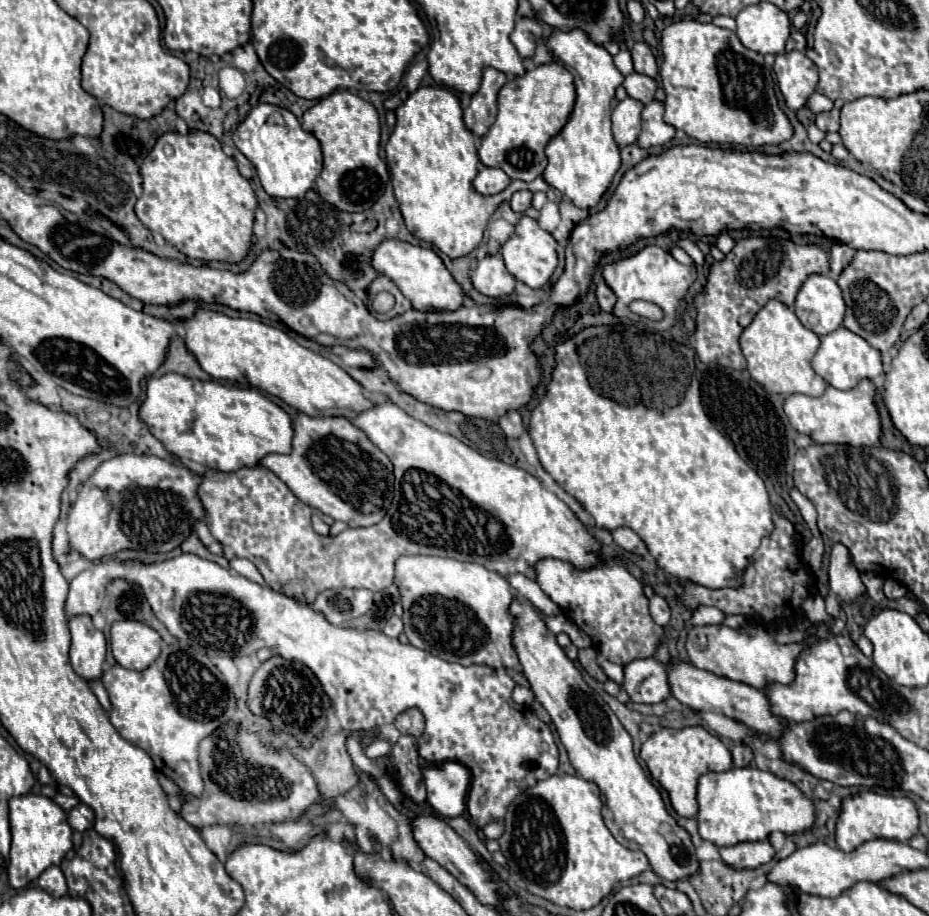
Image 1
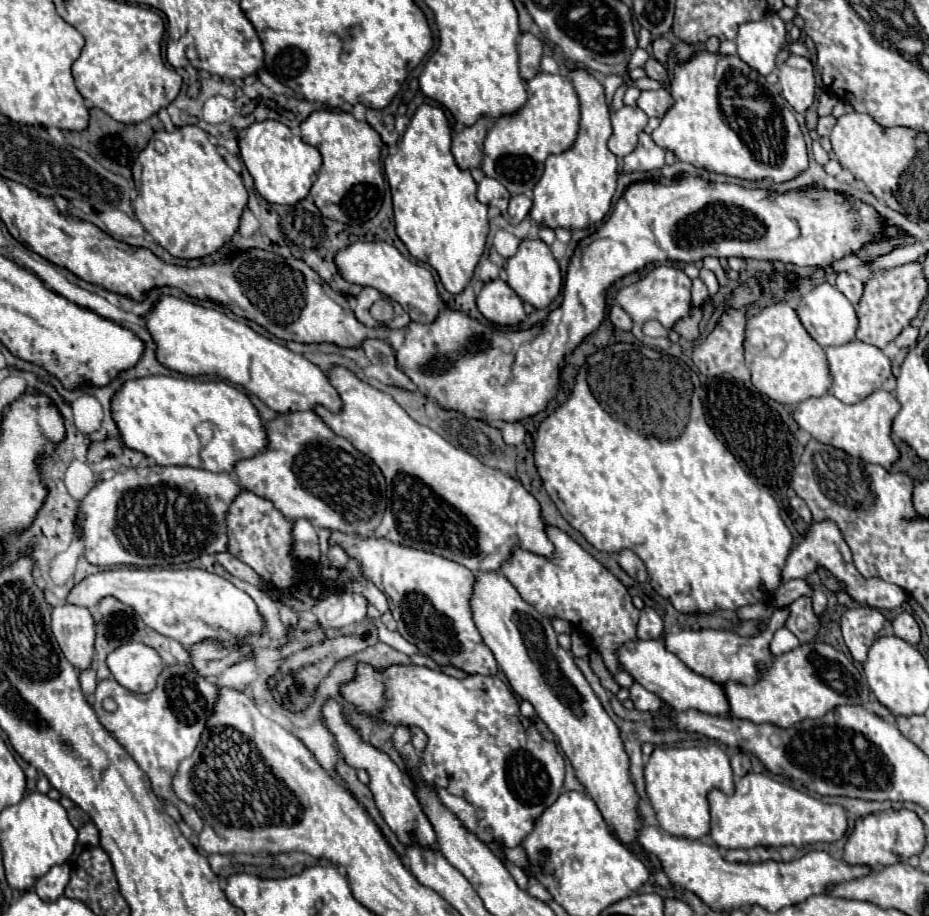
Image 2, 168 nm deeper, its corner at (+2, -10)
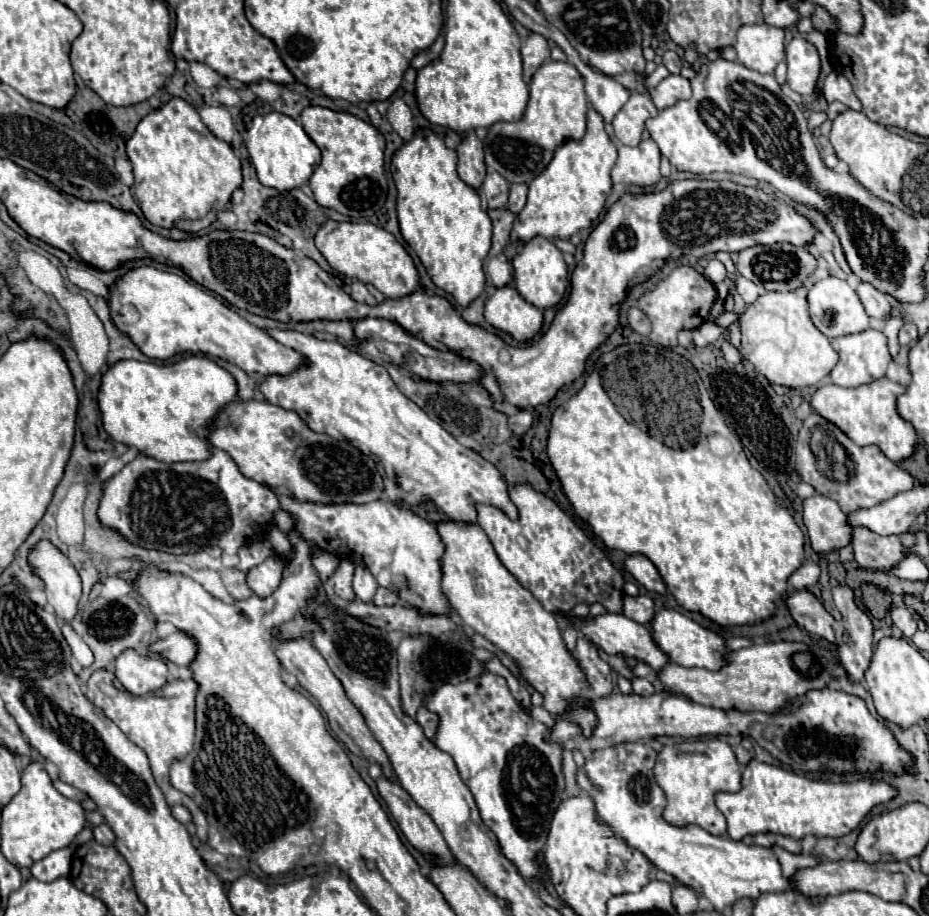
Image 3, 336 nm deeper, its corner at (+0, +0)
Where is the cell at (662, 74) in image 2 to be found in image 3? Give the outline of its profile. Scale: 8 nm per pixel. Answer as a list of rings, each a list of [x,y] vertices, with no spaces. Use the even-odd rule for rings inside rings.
[[[666,51],[666,53],[662,55],[662,65],[664,65],[670,73],[680,73],[680,69],[682,69],[682,59],[678,57],[678,53]]]

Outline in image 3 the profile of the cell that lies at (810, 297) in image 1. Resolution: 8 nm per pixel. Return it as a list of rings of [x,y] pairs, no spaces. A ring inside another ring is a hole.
[[[826,277],[816,281],[808,289],[808,305],[810,305],[810,319],[814,325],[830,339],[840,337],[840,335],[850,335],[850,333],[860,333],[868,329],[868,315],[856,295],[856,291],[838,277]]]

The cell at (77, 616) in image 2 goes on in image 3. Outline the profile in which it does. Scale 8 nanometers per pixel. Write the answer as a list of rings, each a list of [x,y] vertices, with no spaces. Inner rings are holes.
[[[40,541],[28,557],[36,575],[44,579],[48,603],[62,623],[72,623],[82,597],[82,581],[66,555],[50,541]]]

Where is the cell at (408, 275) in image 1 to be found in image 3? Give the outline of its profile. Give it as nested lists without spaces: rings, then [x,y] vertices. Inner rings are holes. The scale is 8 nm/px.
[[[326,221],[326,225],[322,225],[322,229],[316,233],[316,247],[334,271],[374,285],[390,299],[406,297],[418,287],[420,273],[408,251],[396,241],[392,233],[372,223]]]

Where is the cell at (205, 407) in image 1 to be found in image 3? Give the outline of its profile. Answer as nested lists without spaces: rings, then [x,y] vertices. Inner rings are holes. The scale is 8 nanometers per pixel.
[[[188,355],[170,365],[118,361],[102,377],[98,405],[108,435],[136,447],[158,461],[204,461],[210,453],[212,423],[220,411],[238,401],[236,379],[218,363],[202,355]]]

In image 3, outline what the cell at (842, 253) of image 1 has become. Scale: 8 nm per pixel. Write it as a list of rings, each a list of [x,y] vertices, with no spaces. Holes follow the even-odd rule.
[[[856,281],[856,293],[858,293],[858,297],[860,297],[860,301],[862,301],[862,305],[864,305],[864,309],[866,309],[866,313],[868,313],[870,317],[874,317],[874,319],[884,319],[886,315],[890,315],[890,311],[892,311],[890,303],[888,303],[886,297],[884,297],[878,289],[874,289],[870,283],[866,283],[866,281]]]

